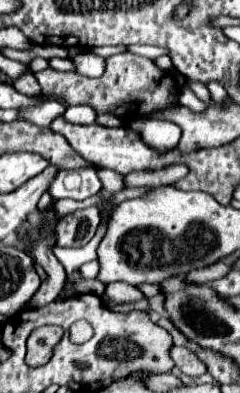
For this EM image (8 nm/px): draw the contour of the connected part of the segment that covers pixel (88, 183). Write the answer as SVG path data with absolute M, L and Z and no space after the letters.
M93 166L73 168L69 172L77 172L77 176L57 176L57 182L51 184L49 194L53 200L61 200L61 198L85 200L103 188L97 170Z

